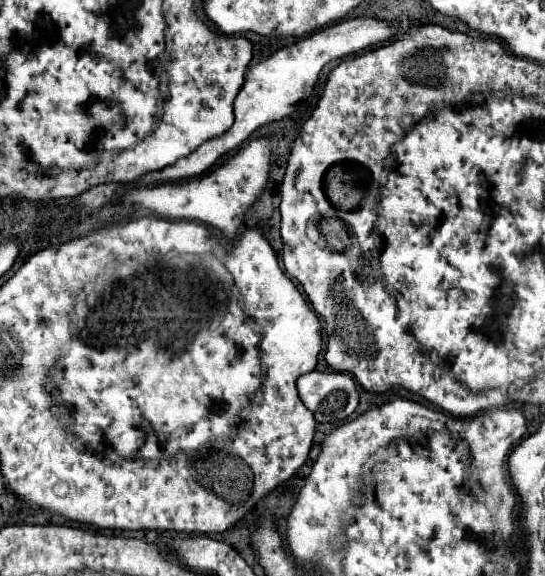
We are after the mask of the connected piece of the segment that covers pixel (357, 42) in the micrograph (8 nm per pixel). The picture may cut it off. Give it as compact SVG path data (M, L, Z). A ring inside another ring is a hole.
M361 16L361 18L347 18L341 20L333 26L321 28L317 32L313 32L311 36L305 36L289 46L283 46L281 50L277 50L273 56L269 56L267 60L255 64L253 68L247 70L245 74L245 84L241 88L241 92L235 98L235 124L221 136L207 140L205 144L201 144L195 152L191 152L189 156L177 160L175 164L159 170L159 172L147 172L143 174L137 184L157 184L157 182L173 182L173 180L185 180L185 178L193 178L193 176L201 176L205 174L221 156L233 152L235 148L239 148L255 130L259 130L265 124L277 122L285 116L289 116L295 108L289 108L293 104L297 104L303 98L309 98L317 76L321 72L321 68L337 58L349 56L349 54L357 54L373 44L385 42L389 38L393 38L397 34L397 28L391 22L379 20L379 18L369 18L369 16Z

